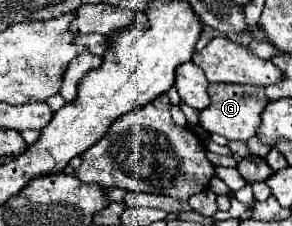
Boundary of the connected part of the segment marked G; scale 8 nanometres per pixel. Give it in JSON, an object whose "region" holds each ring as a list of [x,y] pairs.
{"region":[[[210,84],[208,86],[210,104],[198,112],[198,124],[210,134],[220,134],[228,140],[248,140],[256,136],[256,128],[260,126],[260,114],[268,104],[262,86],[248,84]]]}

